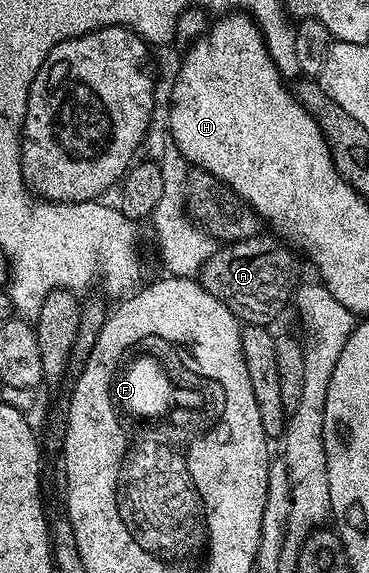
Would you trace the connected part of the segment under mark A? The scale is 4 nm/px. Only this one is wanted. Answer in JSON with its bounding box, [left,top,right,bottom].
[197,235,300,326]

